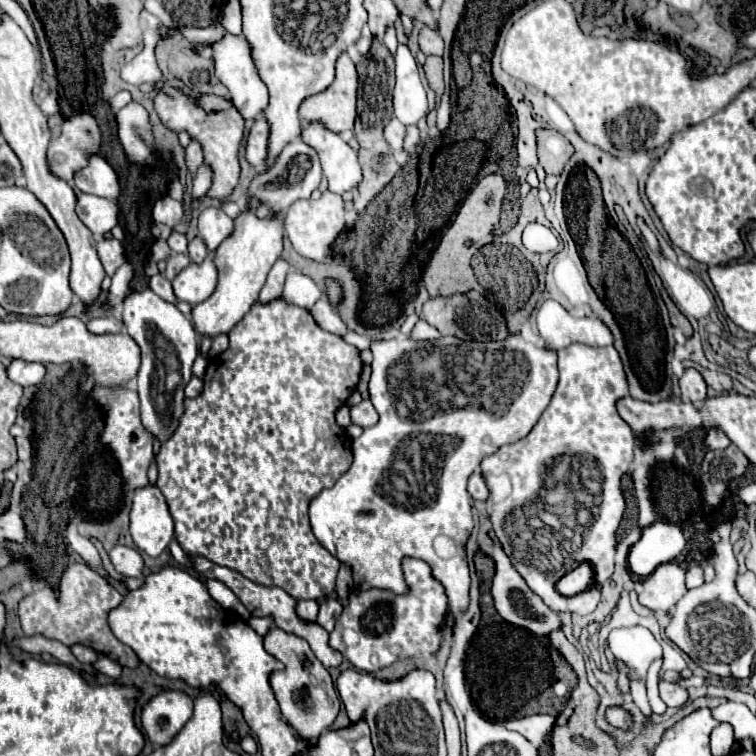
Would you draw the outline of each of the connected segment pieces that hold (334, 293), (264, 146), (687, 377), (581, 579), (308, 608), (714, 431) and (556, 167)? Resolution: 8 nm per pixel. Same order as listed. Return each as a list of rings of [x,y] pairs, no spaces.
[[[327,277],[325,279],[325,295],[327,295],[331,307],[339,307],[339,303],[343,301],[343,287],[341,287],[341,283],[337,279],[333,279],[333,277]]]
[[[259,117],[249,131],[249,141],[245,147],[245,157],[255,169],[263,169],[263,163],[269,153],[269,123],[265,117]]]
[[[693,367],[685,369],[683,375],[679,377],[679,389],[681,389],[681,399],[683,401],[691,399],[693,403],[697,403],[697,401],[703,401],[705,395],[707,395],[705,393],[707,391],[707,383],[701,377],[701,373],[697,369],[693,369]]]
[[[579,563],[573,571],[569,571],[567,575],[563,575],[559,581],[557,581],[557,591],[565,597],[571,597],[571,595],[577,595],[577,593],[583,593],[587,591],[595,581],[595,573],[591,569],[589,563]]]
[[[313,599],[299,601],[299,603],[297,603],[297,615],[299,615],[303,621],[315,621],[315,619],[317,619],[317,609],[319,609],[319,603],[313,601]]]
[[[709,427],[703,443],[705,443],[707,449],[725,449],[731,441],[729,441],[729,437],[719,427]]]
[[[539,129],[537,131],[537,155],[545,173],[559,177],[563,173],[565,163],[573,157],[573,145],[557,131]]]

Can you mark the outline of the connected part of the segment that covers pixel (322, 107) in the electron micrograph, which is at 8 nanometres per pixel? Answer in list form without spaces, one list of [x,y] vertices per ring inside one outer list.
[[[341,53],[337,59],[337,75],[335,81],[321,93],[307,97],[299,115],[303,121],[323,121],[335,133],[345,129],[353,129],[355,121],[355,101],[357,101],[357,85],[359,77],[355,71],[355,63],[347,53]]]

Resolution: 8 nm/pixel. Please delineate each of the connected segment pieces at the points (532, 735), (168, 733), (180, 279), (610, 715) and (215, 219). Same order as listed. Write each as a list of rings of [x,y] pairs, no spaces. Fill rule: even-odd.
[[[531,715],[531,717],[523,717],[523,719],[515,719],[511,721],[511,729],[521,733],[527,741],[531,741],[535,747],[539,747],[545,737],[551,733],[555,723],[555,717],[551,715]]]
[[[183,691],[159,693],[141,709],[141,731],[153,745],[169,745],[193,715],[193,699]]]
[[[209,255],[203,263],[191,263],[185,267],[173,281],[173,293],[179,301],[189,305],[197,305],[205,301],[217,285],[217,269],[213,265],[213,257]]]
[[[611,705],[611,707],[607,707],[607,711],[605,711],[605,721],[607,721],[609,725],[621,729],[621,731],[629,731],[629,729],[633,727],[633,715],[631,715],[625,707],[621,707],[621,705]]]
[[[207,207],[199,215],[199,237],[205,241],[209,251],[215,251],[221,241],[233,233],[233,227],[233,219],[229,219],[219,207]]]

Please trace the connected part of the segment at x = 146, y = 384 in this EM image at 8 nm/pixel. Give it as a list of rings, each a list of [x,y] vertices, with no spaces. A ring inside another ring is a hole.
[[[151,289],[131,293],[125,299],[123,323],[129,337],[141,347],[141,367],[137,373],[137,393],[141,399],[143,427],[159,441],[167,441],[179,427],[185,411],[183,389],[193,377],[191,367],[197,357],[197,333],[175,305],[163,301]]]

